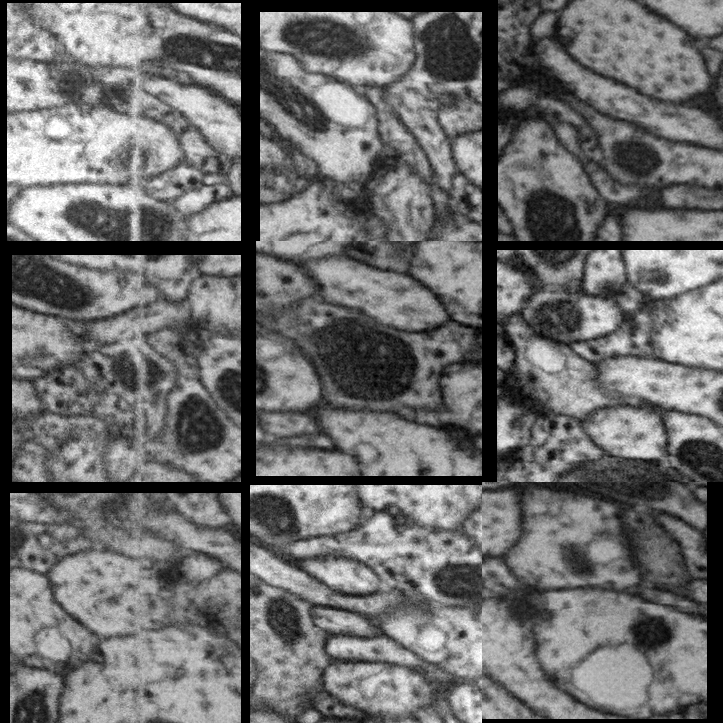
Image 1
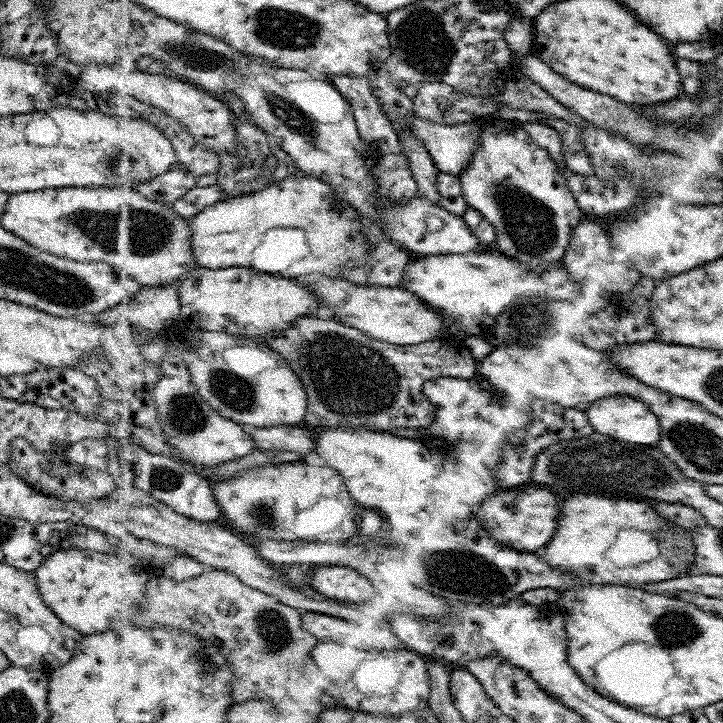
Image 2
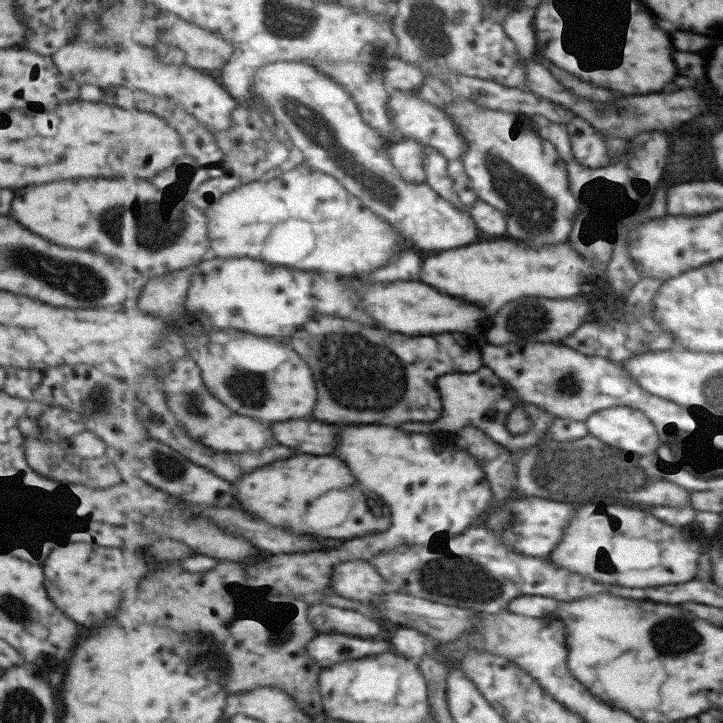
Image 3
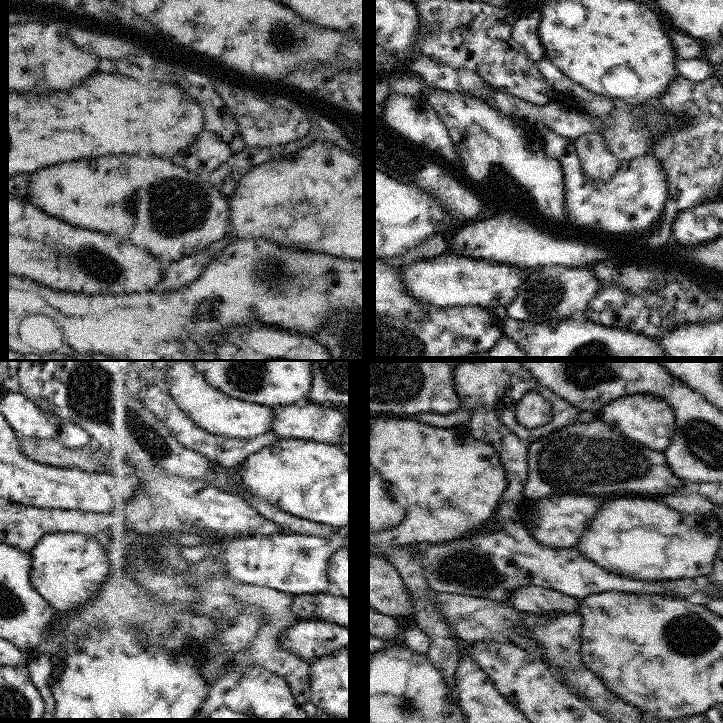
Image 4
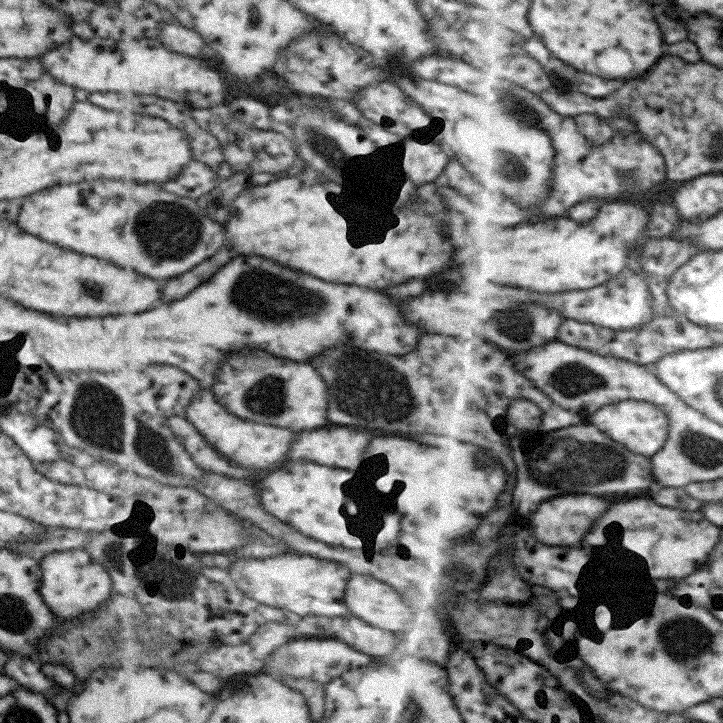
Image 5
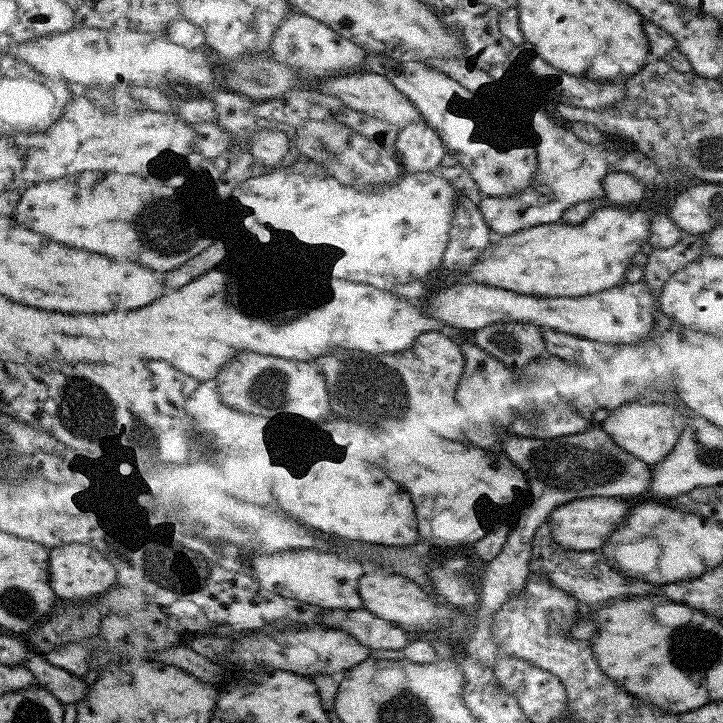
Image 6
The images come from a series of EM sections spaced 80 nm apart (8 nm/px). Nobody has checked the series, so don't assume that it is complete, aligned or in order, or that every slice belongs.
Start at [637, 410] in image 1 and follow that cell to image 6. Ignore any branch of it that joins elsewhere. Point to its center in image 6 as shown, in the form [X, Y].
[651, 431]

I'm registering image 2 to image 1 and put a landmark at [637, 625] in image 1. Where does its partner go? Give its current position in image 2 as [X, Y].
[658, 623]

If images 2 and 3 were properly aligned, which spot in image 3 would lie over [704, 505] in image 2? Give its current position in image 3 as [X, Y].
[699, 512]

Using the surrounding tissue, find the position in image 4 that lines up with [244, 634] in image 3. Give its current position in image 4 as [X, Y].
[232, 623]

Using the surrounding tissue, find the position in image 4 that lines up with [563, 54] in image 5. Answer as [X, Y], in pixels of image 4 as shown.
[570, 70]

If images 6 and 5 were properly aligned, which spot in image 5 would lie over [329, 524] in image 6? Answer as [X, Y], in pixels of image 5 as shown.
[320, 532]

